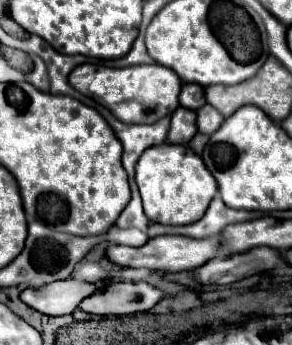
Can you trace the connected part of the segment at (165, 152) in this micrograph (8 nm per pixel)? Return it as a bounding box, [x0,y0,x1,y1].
[135,143,217,225]

